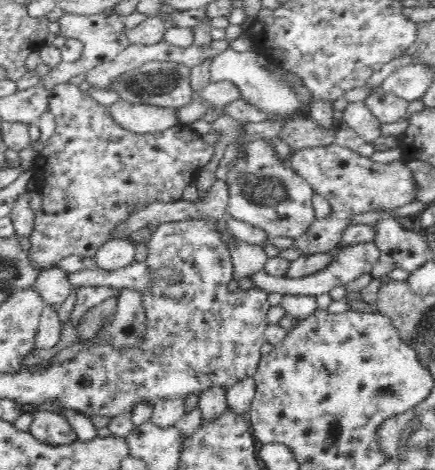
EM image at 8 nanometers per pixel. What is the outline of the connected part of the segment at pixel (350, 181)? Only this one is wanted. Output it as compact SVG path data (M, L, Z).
M334 142L327 146L305 148L293 151L288 163L301 175L315 194L325 196L331 205L331 215L317 219L299 238L293 240L293 248L301 255L329 253L341 243L341 232L353 224L352 217L373 211L391 211L415 201L411 172L396 156L386 163L371 161L357 151L337 146Z

